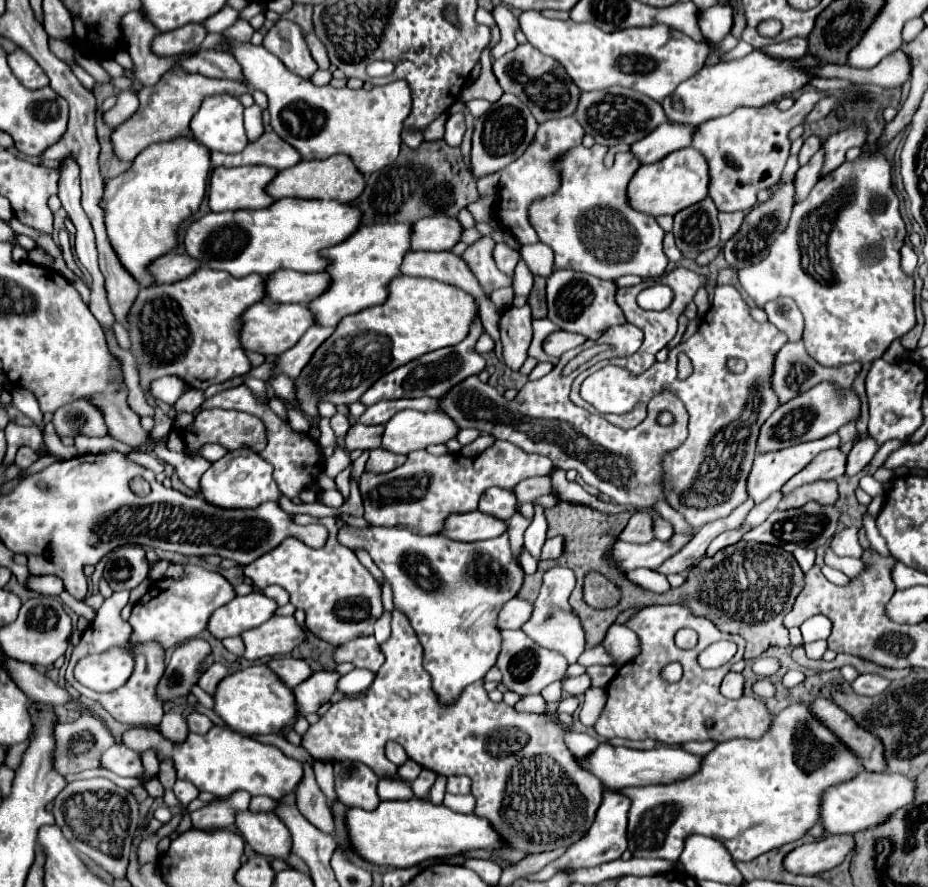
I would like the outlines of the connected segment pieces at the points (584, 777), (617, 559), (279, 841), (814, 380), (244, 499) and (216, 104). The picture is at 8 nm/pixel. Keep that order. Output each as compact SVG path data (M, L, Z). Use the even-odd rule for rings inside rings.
M393 611L391 613L391 637L389 641L385 641L381 647L383 647L383 653L385 653L385 663L383 667L379 669L379 675L375 679L375 683L367 689L367 695L361 697L361 699L343 699L339 703L333 703L331 709L315 723L309 727L309 731L303 735L303 747L319 761L341 761L341 759L353 759L353 761L361 761L365 765L369 765L379 777L383 775L391 775L391 761L385 757L385 745L389 741L395 741L399 743L407 757L415 763L419 763L421 767L437 773L437 775L445 775L449 777L449 773L463 773L463 775L469 775L471 781L473 781L473 787L471 787L471 793L475 795L477 799L477 805L475 805L475 815L481 817L481 819L487 819L491 823L491 827L495 829L495 833L501 837L503 845L507 849L517 849L517 851L523 851L523 853L543 853L543 851L555 851L555 849L561 849L561 847L571 847L573 843L577 843L591 827L593 819L595 819L595 813L599 809L599 805L603 803L603 783L589 775L587 771L581 771L581 767L577 767L575 763L575 757L571 755L571 751L567 751L565 743L561 743L561 735L567 731L567 727L571 725L571 715L567 713L557 713L555 717L545 717L545 715L527 715L527 713L517 713L513 707L505 705L505 703L493 703L489 697L487 697L487 691L483 687L483 679L479 679L477 683L471 683L469 687L465 687L465 691L461 693L461 699L453 705L453 707L441 707L437 703L437 697L433 695L433 689L431 689L431 677L429 673L423 669L423 647L409 623L409 619L405 619L405 615L401 611Z
M675 533L669 541L653 539L653 541L641 543L641 545L619 541L619 543L615 543L609 559L613 561L613 565L621 567L623 571L631 571L637 567L657 569L665 559L669 559L671 555L681 551L681 547L685 547L691 539L693 539L691 533Z
M243 811L235 819L237 829L245 841L261 855L269 859L289 859L289 831L273 813L251 813Z
M787 343L779 353L777 353L777 363L775 363L775 373L773 373L773 389L777 391L779 395L779 401L785 403L805 391L809 391L811 387L815 387L817 383L821 381L837 381L841 387L845 389L851 389L855 377L859 375L861 371L861 363L851 363L851 365L843 365L843 367L837 367L837 369L827 369L827 367L821 367L819 363L815 363L803 343Z
M241 447L241 449L229 451L225 457L215 461L205 471L205 475L201 477L201 495L217 507L257 507L265 501L277 501L281 493L271 473L273 473L273 467L265 463L259 453L255 453L253 449Z
M229 93L209 95L191 121L191 131L199 143L211 151L237 153L247 145L243 127L243 105Z

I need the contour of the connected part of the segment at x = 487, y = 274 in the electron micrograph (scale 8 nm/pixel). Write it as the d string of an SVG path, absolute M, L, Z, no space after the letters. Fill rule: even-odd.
M481 237L475 243L471 243L461 255L461 259L467 263L471 273L477 277L487 297L491 295L491 291L499 287L509 287L513 281L511 277L503 275L497 269L495 259L493 259L493 249L495 249L495 241L491 237Z

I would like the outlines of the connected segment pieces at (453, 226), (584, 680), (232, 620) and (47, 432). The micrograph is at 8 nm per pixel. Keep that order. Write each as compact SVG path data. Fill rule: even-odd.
M429 217L413 223L409 243L413 251L447 251L459 241L459 235L461 225L457 219Z
M587 673L563 681L563 691L567 695L575 695L575 697L581 697L589 687L591 687L591 681L589 681L589 675Z
M255 591L245 597L235 597L225 607L219 607L211 615L207 629L217 639L241 635L245 629L255 629L267 623L267 619L271 619L275 611L277 603L261 591Z
M51 422L45 426L43 439L49 452L53 455L60 456L65 460L79 456L75 446L67 447L62 443Z

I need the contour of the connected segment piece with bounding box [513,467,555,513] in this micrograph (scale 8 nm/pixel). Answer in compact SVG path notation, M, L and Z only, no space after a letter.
M555 467L551 469L549 475L529 477L529 479L523 479L521 483L517 483L513 487L513 493L515 493L515 499L517 499L517 509L515 509L517 513L519 513L519 507L523 503L533 503L537 497L551 493L551 475L553 473L555 473Z

